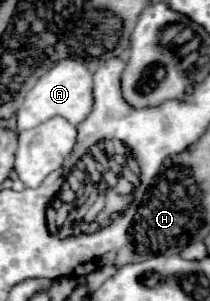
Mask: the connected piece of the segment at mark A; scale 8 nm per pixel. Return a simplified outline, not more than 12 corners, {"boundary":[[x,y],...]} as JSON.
{"boundary":[[55,63],[25,95],[17,129],[55,115],[73,125],[93,109],[93,75]]}

